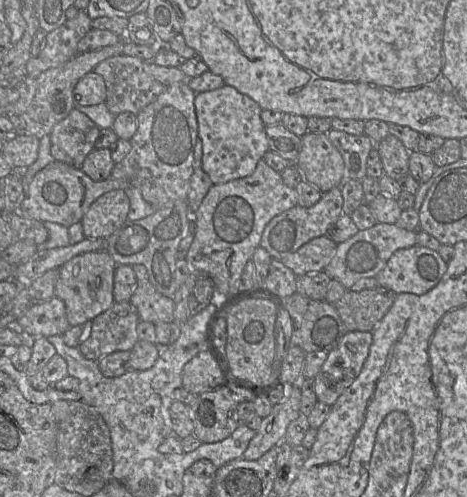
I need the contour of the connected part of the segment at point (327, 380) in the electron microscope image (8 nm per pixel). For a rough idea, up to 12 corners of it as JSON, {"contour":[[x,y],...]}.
{"contour":[[372,332],[342,336],[314,378],[335,403],[360,374]]}

